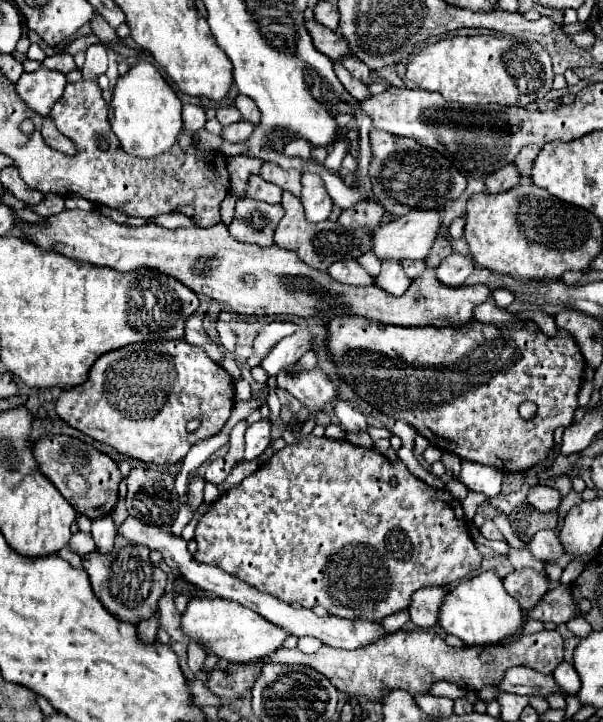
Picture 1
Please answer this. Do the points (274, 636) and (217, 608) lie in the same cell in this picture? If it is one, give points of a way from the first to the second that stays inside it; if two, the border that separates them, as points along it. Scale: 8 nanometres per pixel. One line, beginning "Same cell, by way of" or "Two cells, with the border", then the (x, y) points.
Same cell, by way of (245, 628)

